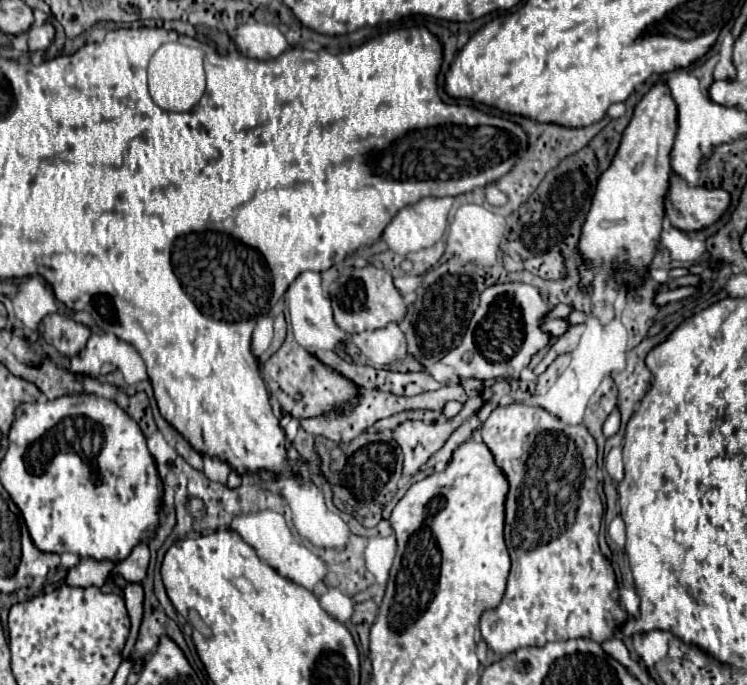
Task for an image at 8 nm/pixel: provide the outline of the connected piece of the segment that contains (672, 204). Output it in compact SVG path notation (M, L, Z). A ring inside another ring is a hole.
M673 175L665 195L665 215L681 231L699 231L715 223L729 207L729 193L723 189L693 187Z

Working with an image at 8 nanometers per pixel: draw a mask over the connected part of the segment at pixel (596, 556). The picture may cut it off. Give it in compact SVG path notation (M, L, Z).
M511 403L491 413L481 427L481 437L509 481L505 543L511 555L511 573L503 601L481 615L481 635L487 645L493 653L507 655L521 647L543 647L549 641L585 637L603 643L609 637L619 637L627 611L611 597L617 589L615 571L597 543L603 503L597 493L597 443L591 433L585 425L567 425L545 409Z

